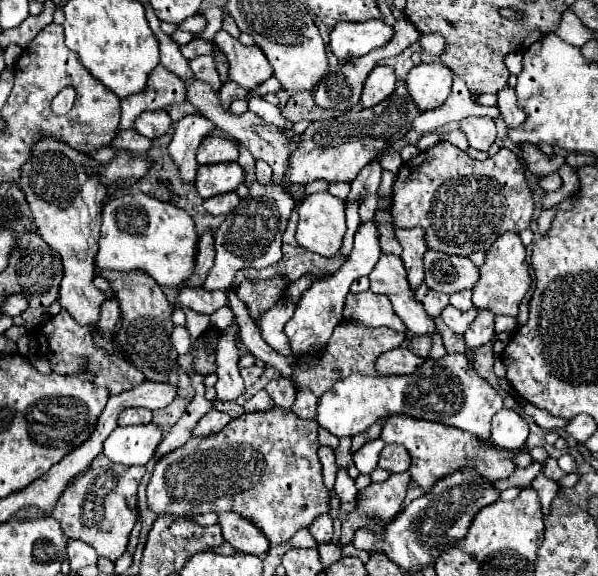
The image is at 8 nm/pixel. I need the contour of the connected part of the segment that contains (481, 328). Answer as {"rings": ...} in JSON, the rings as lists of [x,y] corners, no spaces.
{"rings":[[[477,310],[477,318],[473,320],[473,324],[469,326],[469,330],[463,334],[465,342],[467,342],[467,356],[471,358],[471,352],[489,342],[495,336],[495,314],[491,310]]]}

